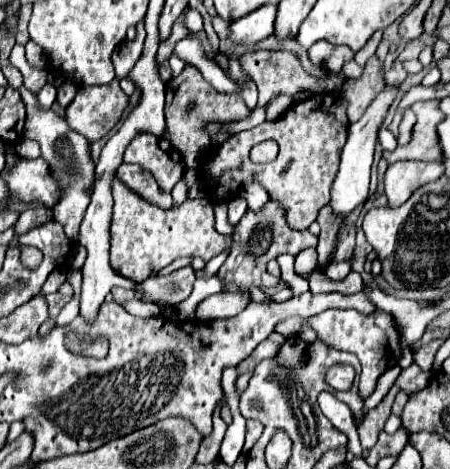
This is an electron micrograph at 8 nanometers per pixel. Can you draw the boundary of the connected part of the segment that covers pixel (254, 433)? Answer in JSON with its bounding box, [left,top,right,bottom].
[243,419,263,453]

